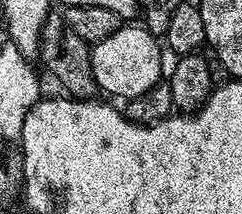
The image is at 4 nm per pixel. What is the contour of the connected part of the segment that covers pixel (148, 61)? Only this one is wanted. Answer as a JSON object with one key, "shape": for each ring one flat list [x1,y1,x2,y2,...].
{"shape":[[124,24,108,40,93,43,90,51,94,85,106,94,129,100,148,92,163,77,162,50,159,39,141,24]]}

